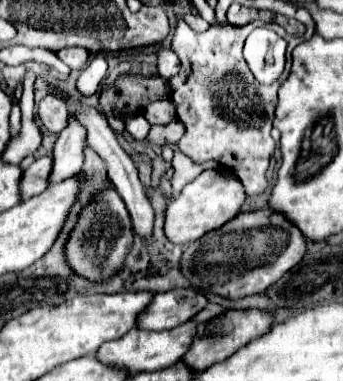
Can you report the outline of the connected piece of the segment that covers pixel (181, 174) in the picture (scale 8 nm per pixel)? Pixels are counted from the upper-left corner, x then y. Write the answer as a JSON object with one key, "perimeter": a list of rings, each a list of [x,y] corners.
{"perimeter":[[[169,144],[174,150],[172,167],[175,170],[171,179],[172,187],[174,187],[173,196],[177,196],[183,187],[190,181],[194,180],[202,171],[212,169],[219,165],[217,161],[210,160],[202,164],[192,163],[193,161],[179,150],[177,145]]]}

